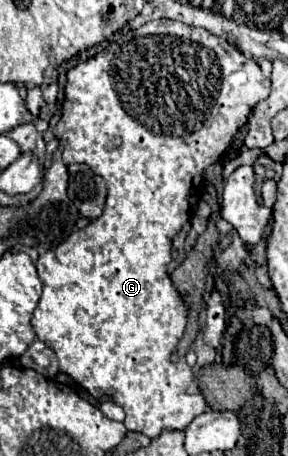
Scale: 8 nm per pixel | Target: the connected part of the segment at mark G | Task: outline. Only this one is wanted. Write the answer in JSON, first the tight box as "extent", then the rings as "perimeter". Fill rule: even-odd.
{"extent":[32,19,270,439],"perimeter":[[[170,19],[148,21],[140,29],[132,31],[128,35],[120,35],[120,39],[112,41],[104,51],[100,51],[92,59],[88,59],[88,61],[84,61],[84,63],[80,63],[68,71],[66,103],[64,103],[62,117],[54,129],[56,137],[60,141],[64,141],[64,145],[66,145],[62,159],[66,165],[86,163],[96,175],[100,175],[106,181],[108,197],[106,197],[104,213],[98,219],[92,219],[86,229],[72,233],[62,245],[46,251],[36,261],[38,277],[42,281],[43,289],[40,303],[38,303],[34,317],[32,317],[32,327],[34,327],[36,337],[40,341],[44,341],[56,353],[58,363],[60,363],[60,371],[64,371],[76,383],[80,383],[94,399],[114,401],[114,403],[124,407],[124,411],[126,411],[124,425],[128,431],[138,431],[138,433],[144,433],[150,439],[154,439],[160,433],[164,433],[164,429],[184,431],[196,415],[206,411],[206,401],[200,393],[196,393],[196,395],[186,393],[188,385],[194,379],[192,369],[186,363],[172,363],[170,361],[170,357],[172,357],[172,353],[174,353],[174,349],[176,349],[176,345],[184,333],[184,327],[186,327],[186,305],[182,303],[180,295],[174,291],[174,285],[166,273],[166,267],[172,259],[174,235],[190,219],[190,213],[194,213],[192,207],[197,205],[197,201],[202,196],[202,173],[204,173],[204,169],[208,165],[216,163],[224,155],[230,141],[234,139],[234,135],[240,131],[240,127],[246,125],[248,115],[252,113],[254,105],[258,101],[266,99],[268,95],[270,95],[270,81],[262,75],[262,69],[258,67],[258,63],[254,59],[244,57],[234,45],[230,45],[228,41],[208,33],[206,29],[188,27],[180,21],[170,21]]]}

